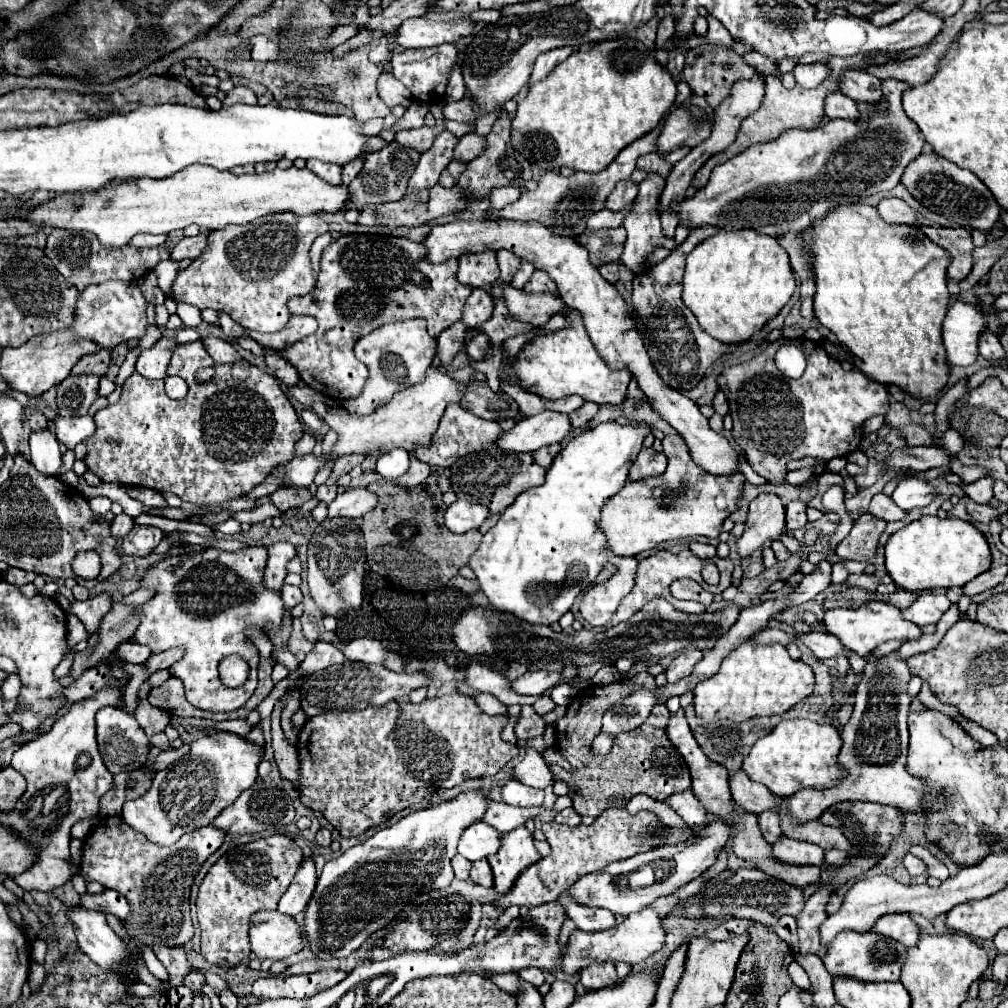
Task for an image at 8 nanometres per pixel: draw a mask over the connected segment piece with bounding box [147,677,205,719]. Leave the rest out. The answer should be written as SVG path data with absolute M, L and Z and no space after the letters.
M169 677L161 687L151 689L151 693L149 693L147 699L149 699L149 703L153 707L159 707L159 709L167 711L169 715L205 719L205 713L199 711L199 709L195 709L195 707L191 707L191 703L185 699L181 679Z

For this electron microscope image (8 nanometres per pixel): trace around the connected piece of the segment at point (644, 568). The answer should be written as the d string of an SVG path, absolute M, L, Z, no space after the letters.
M687 549L687 551L681 551L681 553L677 553L677 555L673 555L673 553L669 553L669 551L657 551L655 555L641 559L641 561L639 561L639 567L637 567L637 573L635 573L635 585L633 585L631 593L621 601L617 613L615 613L613 619L611 619L611 625L617 625L617 623L621 623L621 621L627 621L631 615L635 615L645 603L649 603L649 601L655 599L655 597L667 599L673 607L677 607L677 611L683 611L683 613L697 613L697 615L703 613L705 607L703 607L701 603L691 603L691 601L679 601L679 599L675 599L675 597L671 595L671 591L669 591L669 585L671 585L675 579L689 577L689 579L697 581L697 583L699 583L703 589L707 589L709 593L721 593L723 589L727 589L727 587L731 585L731 579L733 579L733 577L731 577L731 575L733 575L733 561L731 561L729 557L725 557L725 559L713 557L711 561L713 561L713 563L719 567L719 571L721 571L721 581L719 581L719 585L715 585L715 587L713 587L713 585L707 585L707 583L703 581L703 577L701 577L703 559L695 557L689 549Z

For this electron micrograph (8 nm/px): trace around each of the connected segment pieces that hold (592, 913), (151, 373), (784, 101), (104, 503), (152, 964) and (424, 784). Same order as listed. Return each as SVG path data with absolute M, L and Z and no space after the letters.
M565 891L559 895L559 903L565 907L567 917L577 925L581 931L605 931L617 925L615 915L607 909L591 909L585 905L579 905L577 901L571 899L571 895Z
M169 335L163 337L151 349L143 349L141 355L137 357L137 373L141 373L147 379L163 379L175 347L177 347L175 335Z
M877 53L877 57L873 57L873 59L867 59L865 55L855 55L855 57L831 57L831 59L827 61L827 65L831 67L831 77L827 77L827 79L825 79L819 87L815 87L815 89L803 89L803 87L799 87L799 85L793 87L793 89L785 89L777 77L767 77L767 93L765 93L765 97L763 97L763 103L761 103L759 111L755 111L755 113L751 113L747 119L743 119L741 129L739 129L739 135L737 135L735 143L733 143L727 151L713 155L713 157L697 171L695 179L693 179L693 187L697 187L697 189L699 189L699 187L705 187L705 185L707 185L707 179L709 179L709 173L713 171L715 165L725 163L727 159L739 155L741 151L745 151L747 147L751 147L751 145L755 145L755 143L775 141L775 139L777 139L783 131L787 131L787 129L815 129L815 127L819 127L819 123L821 123L821 119L823 119L823 101L825 101L825 97L827 97L829 93L833 93L833 91L839 89L839 83L837 83L839 73L845 71L845 69L863 69L863 67L867 67L867 65L881 65L881 63L885 63L887 59L889 59L889 53Z
M95 497L95 499L89 501L89 505L91 505L93 513L105 515L109 511L109 507L111 507L111 499L107 499L107 497Z
M143 951L143 957L145 957L145 965L147 965L147 969L157 977L157 979L161 979L161 981L167 981L167 977L169 977L169 973L167 973L167 969L159 963L159 959L151 953L151 951Z
M463 693L425 699L419 705L391 701L383 707L367 707L363 711L331 711L317 715L303 725L297 743L301 763L301 803L319 811L343 837L359 837L369 827L383 823L389 815L421 803L429 793L457 787L465 779L495 775L519 755L517 745L505 743L499 737L505 723L505 717L483 713L473 697Z

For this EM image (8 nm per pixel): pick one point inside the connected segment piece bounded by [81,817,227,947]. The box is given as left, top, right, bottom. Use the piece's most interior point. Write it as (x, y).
(156, 880)

